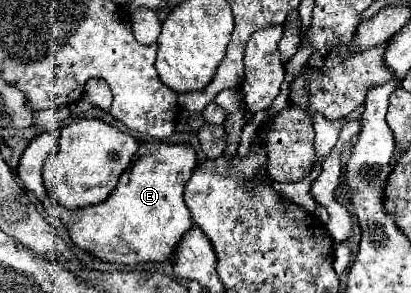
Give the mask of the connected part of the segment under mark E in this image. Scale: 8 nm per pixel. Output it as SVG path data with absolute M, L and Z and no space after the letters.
M59 130L35 136L19 160L17 174L25 182L27 190L31 190L45 204L47 212L63 220L69 228L71 240L81 250L87 250L107 262L139 264L167 260L181 236L193 226L191 212L183 200L183 188L197 166L195 150L189 144L143 142L129 168L119 178L117 188L105 202L79 210L67 210L61 204L55 204L43 184L43 170L57 148L57 138Z

